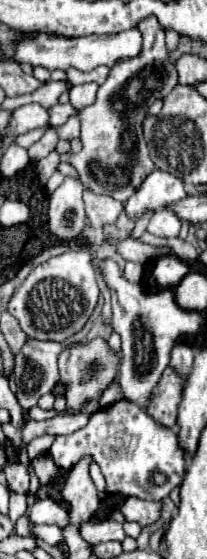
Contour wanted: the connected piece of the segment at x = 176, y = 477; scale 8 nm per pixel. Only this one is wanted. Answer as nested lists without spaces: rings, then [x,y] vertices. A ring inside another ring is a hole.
[[[124,400],[94,412],[92,422],[88,422],[88,426],[84,430],[78,430],[76,434],[70,434],[70,436],[58,436],[48,452],[54,458],[56,466],[64,468],[64,470],[70,470],[84,454],[90,454],[106,478],[108,494],[138,496],[138,498],[148,498],[148,500],[166,498],[176,486],[182,484],[184,472],[186,472],[186,452],[178,444],[178,434],[174,430],[158,424],[150,414],[146,414],[136,404],[124,402]]]

